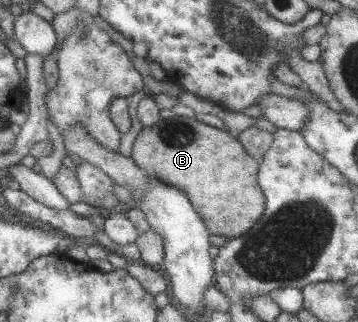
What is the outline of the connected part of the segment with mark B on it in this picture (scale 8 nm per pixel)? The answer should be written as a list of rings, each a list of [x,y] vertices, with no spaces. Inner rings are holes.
[[[171,114],[167,118],[160,118],[151,127],[142,127],[132,144],[130,158],[148,177],[156,177],[189,197],[189,203],[193,205],[195,213],[203,219],[210,235],[224,236],[227,239],[240,237],[247,233],[249,227],[263,213],[264,195],[255,181],[259,161],[243,149],[232,133],[199,122],[194,117]]]

